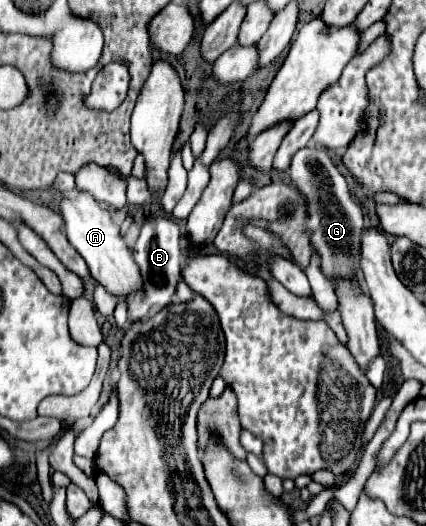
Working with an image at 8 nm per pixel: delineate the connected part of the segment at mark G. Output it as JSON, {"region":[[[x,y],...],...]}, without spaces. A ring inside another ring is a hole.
{"region":[[[308,144],[306,148],[298,150],[292,158],[290,164],[290,176],[292,176],[292,184],[302,192],[302,196],[308,200],[308,212],[310,212],[310,220],[308,220],[308,230],[312,230],[312,248],[318,250],[318,254],[322,256],[322,270],[328,278],[344,278],[348,274],[358,274],[358,278],[362,278],[360,272],[360,234],[364,232],[364,214],[360,210],[360,206],[352,200],[348,184],[344,174],[340,172],[340,168],[336,166],[336,160],[328,154],[326,148],[320,148],[316,144]]]}

